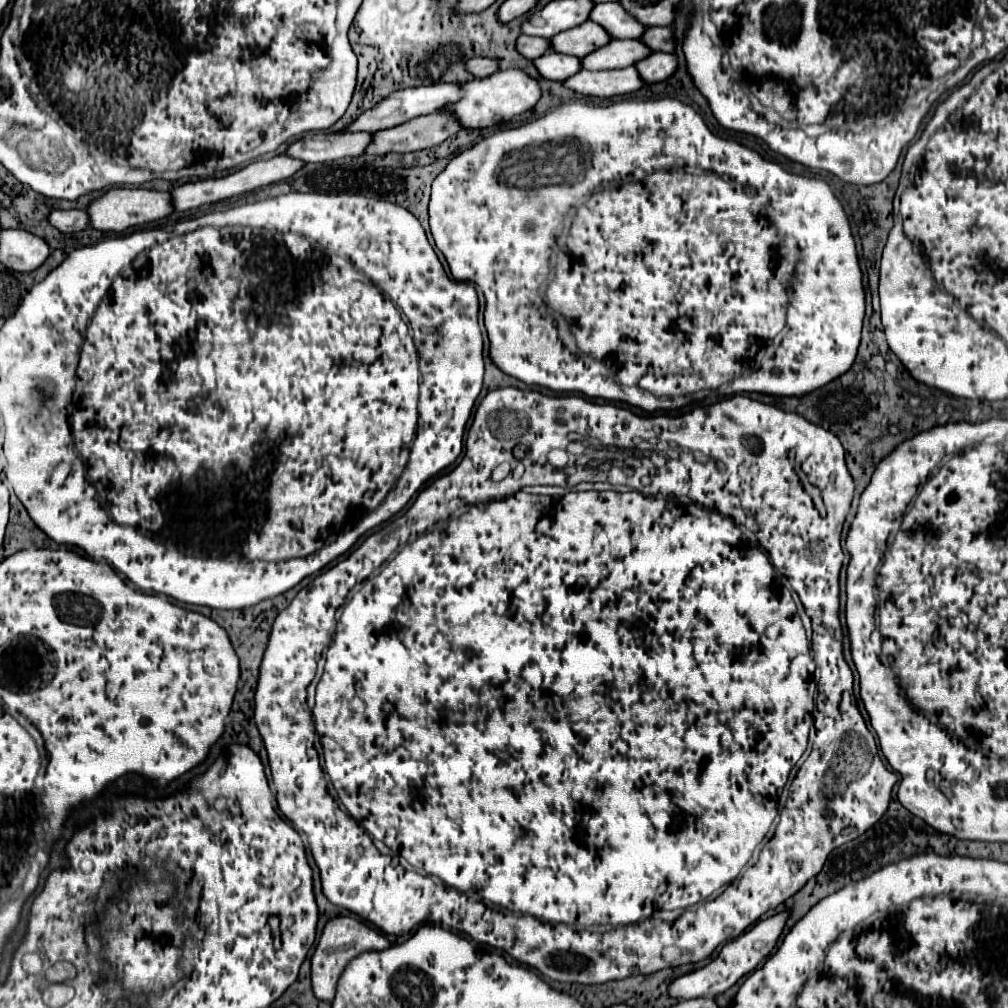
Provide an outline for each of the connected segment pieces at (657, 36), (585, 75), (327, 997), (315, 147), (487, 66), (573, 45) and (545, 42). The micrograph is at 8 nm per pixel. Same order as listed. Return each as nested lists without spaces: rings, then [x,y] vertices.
[[[662,26],[662,28],[648,28],[642,42],[646,42],[654,52],[674,52],[674,28]]]
[[[630,66],[622,70],[580,70],[564,84],[580,94],[612,98],[640,90],[644,86],[644,80],[640,78],[638,70]]]
[[[338,916],[338,918],[332,918],[326,926],[324,926],[324,932],[322,932],[322,938],[316,946],[316,952],[312,956],[312,990],[314,990],[314,996],[318,1000],[324,1000],[324,1002],[332,1002],[334,998],[334,990],[336,990],[336,982],[342,974],[342,970],[346,968],[346,964],[358,956],[360,952],[368,952],[368,950],[384,950],[390,946],[390,940],[378,932],[376,928],[368,926],[366,922],[358,920],[358,918],[350,918],[350,916]]]
[[[316,132],[296,140],[286,154],[302,162],[330,162],[346,156],[360,156],[374,140],[374,132]]]
[[[472,58],[470,64],[466,64],[466,68],[474,74],[474,78],[488,78],[500,70],[498,62],[492,58]]]
[[[592,20],[584,22],[582,26],[570,28],[562,34],[556,34],[552,38],[556,52],[578,56],[578,58],[584,58],[590,52],[606,46],[610,40],[612,40],[610,34],[606,34],[606,30]]]
[[[520,36],[518,38],[518,52],[524,54],[526,58],[540,58],[542,54],[546,54],[548,50],[552,50],[552,42],[548,38],[540,38],[540,36]]]

